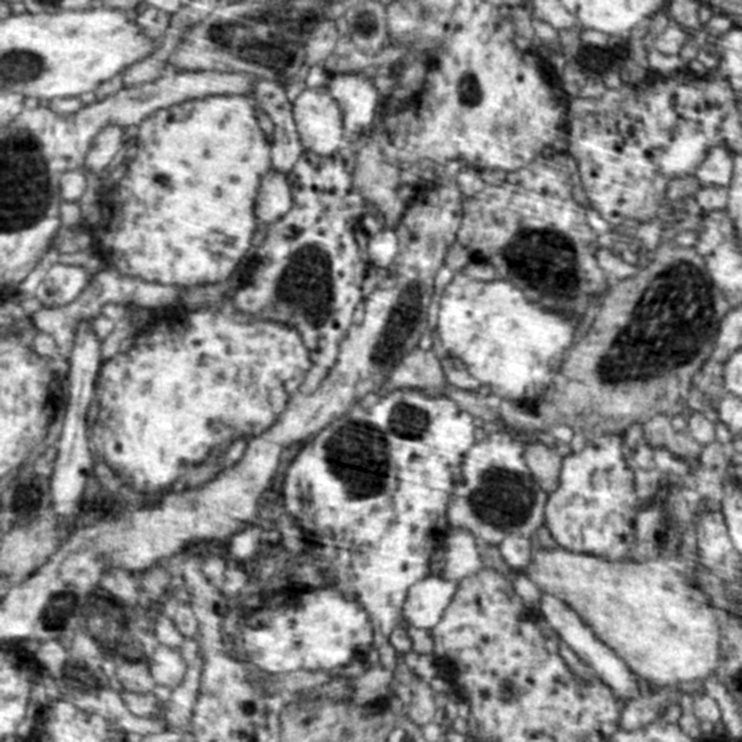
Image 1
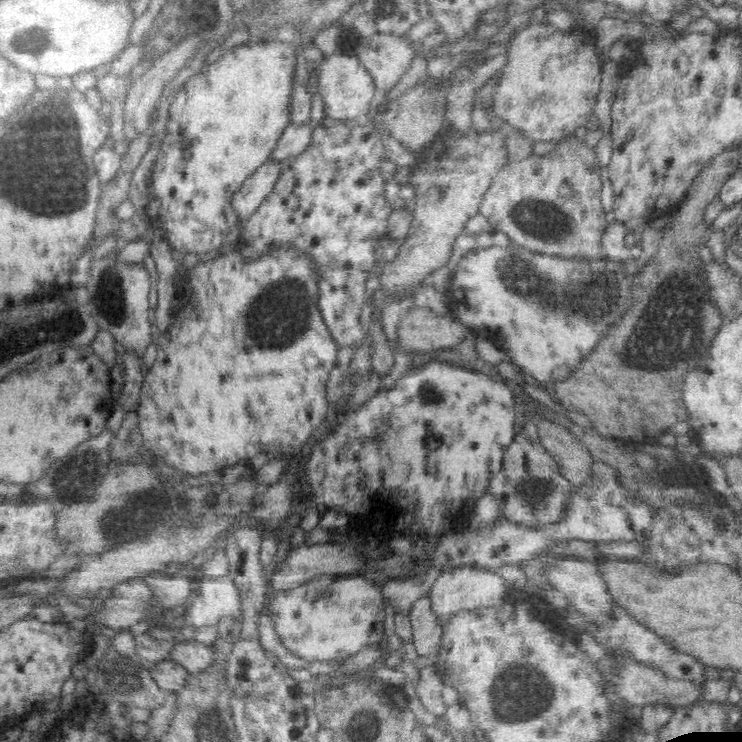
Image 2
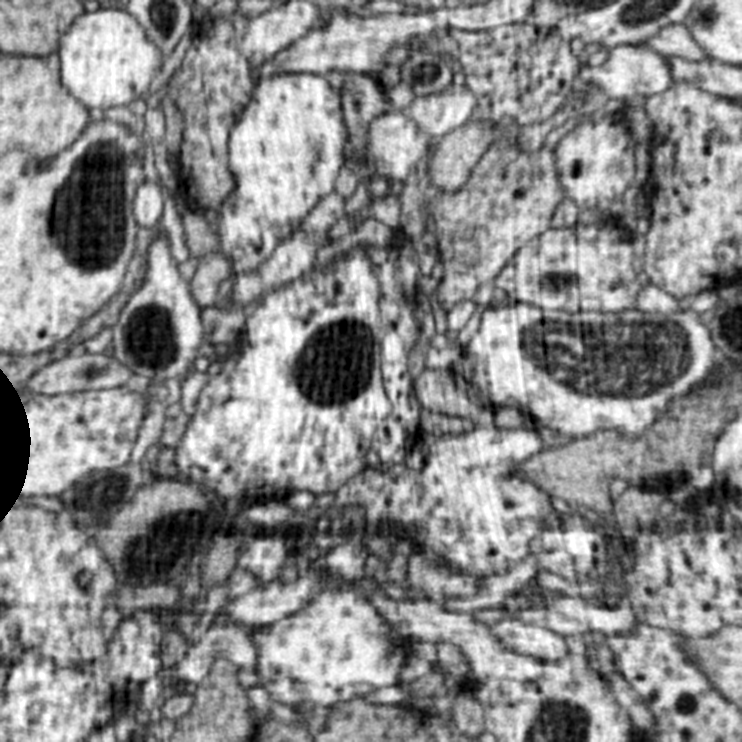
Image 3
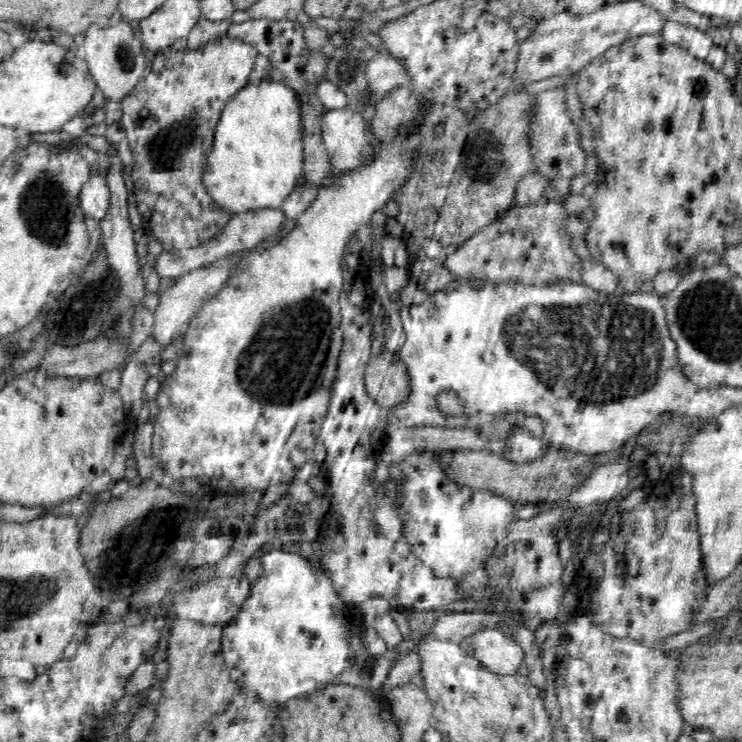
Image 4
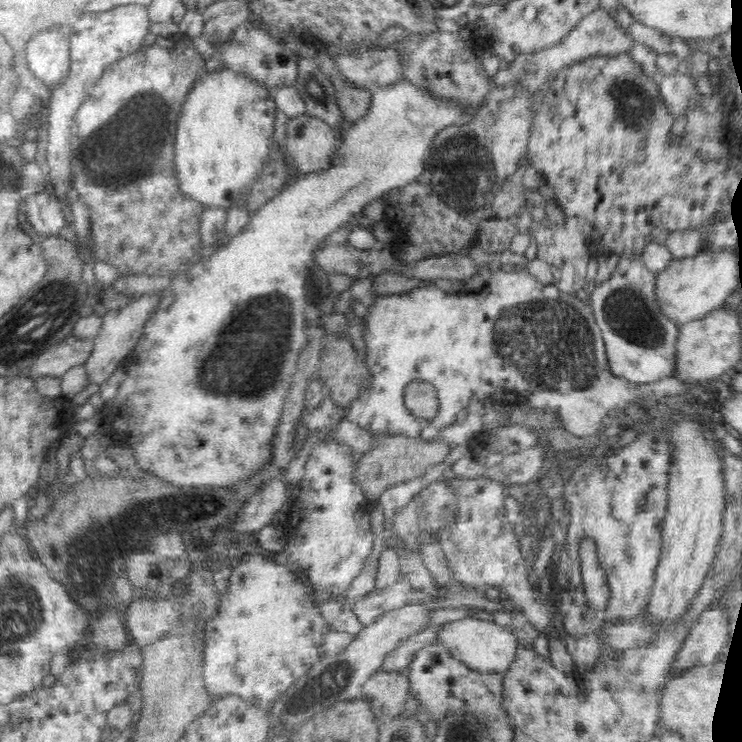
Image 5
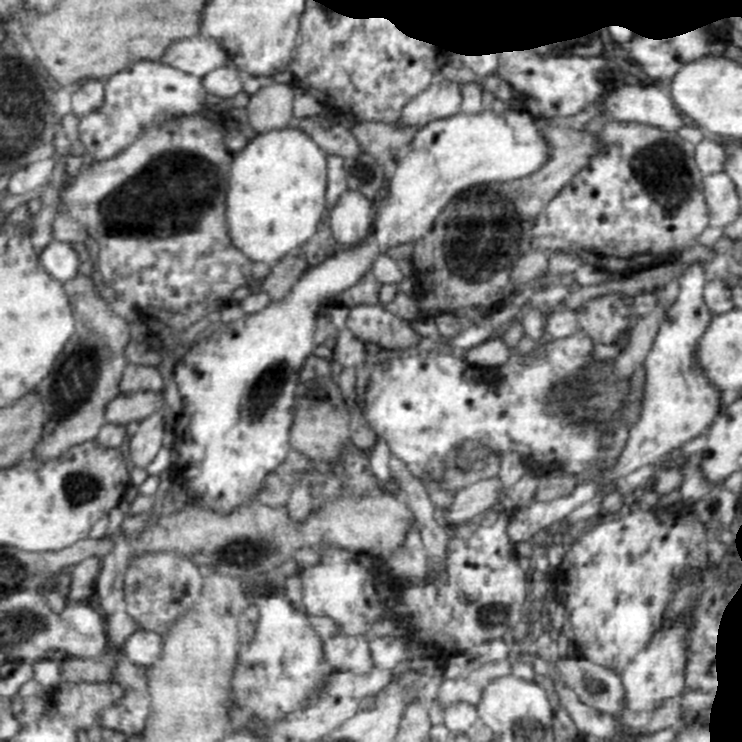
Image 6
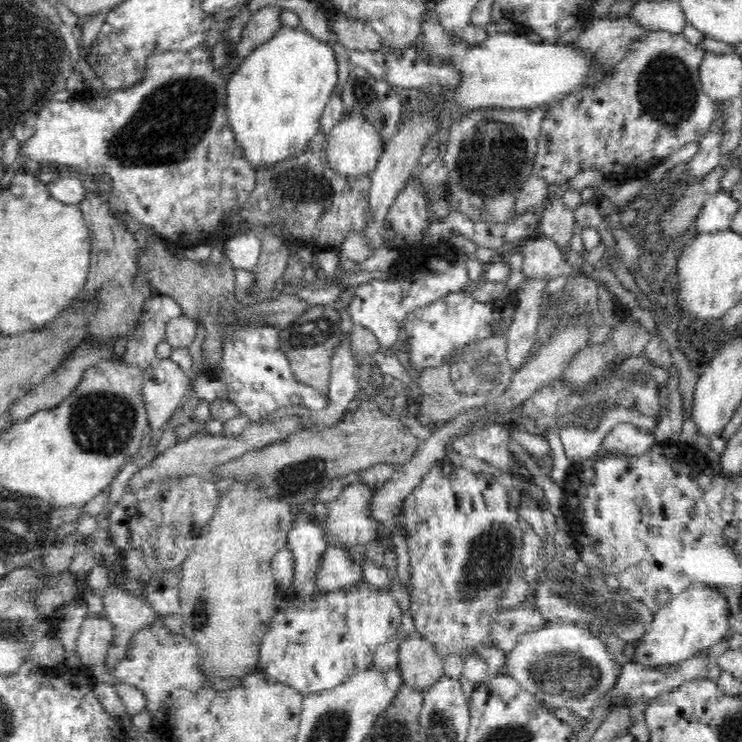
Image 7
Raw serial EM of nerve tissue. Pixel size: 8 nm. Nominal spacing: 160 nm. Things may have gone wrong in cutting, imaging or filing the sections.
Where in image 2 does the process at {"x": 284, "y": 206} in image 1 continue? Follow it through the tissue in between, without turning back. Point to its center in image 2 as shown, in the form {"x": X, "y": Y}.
{"x": 252, "y": 195}

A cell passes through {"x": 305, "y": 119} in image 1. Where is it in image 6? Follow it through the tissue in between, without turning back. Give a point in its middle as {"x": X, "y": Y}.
{"x": 351, "y": 217}

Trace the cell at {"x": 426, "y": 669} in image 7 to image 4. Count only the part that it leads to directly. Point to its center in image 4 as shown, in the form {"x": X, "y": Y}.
{"x": 412, "y": 707}

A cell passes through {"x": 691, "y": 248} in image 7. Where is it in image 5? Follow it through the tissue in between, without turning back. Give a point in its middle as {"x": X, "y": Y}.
{"x": 691, "y": 289}

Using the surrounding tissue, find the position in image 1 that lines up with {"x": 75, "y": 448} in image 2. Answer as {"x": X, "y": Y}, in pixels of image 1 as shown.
{"x": 27, "y": 453}

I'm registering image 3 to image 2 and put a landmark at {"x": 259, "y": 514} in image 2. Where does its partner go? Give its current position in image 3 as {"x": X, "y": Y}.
{"x": 279, "y": 541}

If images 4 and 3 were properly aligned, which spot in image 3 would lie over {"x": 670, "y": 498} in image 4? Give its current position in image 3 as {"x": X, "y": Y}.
{"x": 702, "y": 503}

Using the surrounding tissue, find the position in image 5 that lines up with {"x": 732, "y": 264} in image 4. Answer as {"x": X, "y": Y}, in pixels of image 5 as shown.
{"x": 651, "y": 265}

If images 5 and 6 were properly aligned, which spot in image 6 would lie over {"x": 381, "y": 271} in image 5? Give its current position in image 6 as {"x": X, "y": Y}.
{"x": 389, "y": 338}

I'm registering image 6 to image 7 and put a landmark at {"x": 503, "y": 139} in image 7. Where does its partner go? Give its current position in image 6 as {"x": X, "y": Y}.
{"x": 497, "y": 220}

